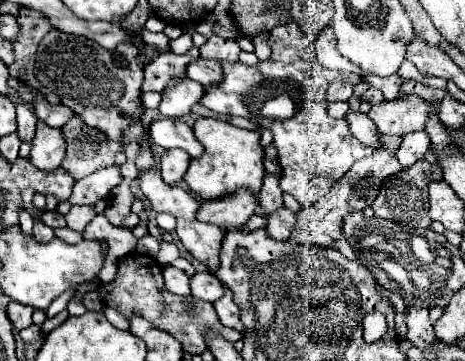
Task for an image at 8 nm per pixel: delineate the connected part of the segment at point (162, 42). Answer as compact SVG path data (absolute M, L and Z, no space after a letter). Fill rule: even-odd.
M142 26L142 28L140 28L140 36L142 36L142 40L144 40L144 42L148 42L148 44L156 46L160 52L170 50L170 48L168 48L168 36L166 36L164 32L154 34L154 32L148 32L148 30Z

